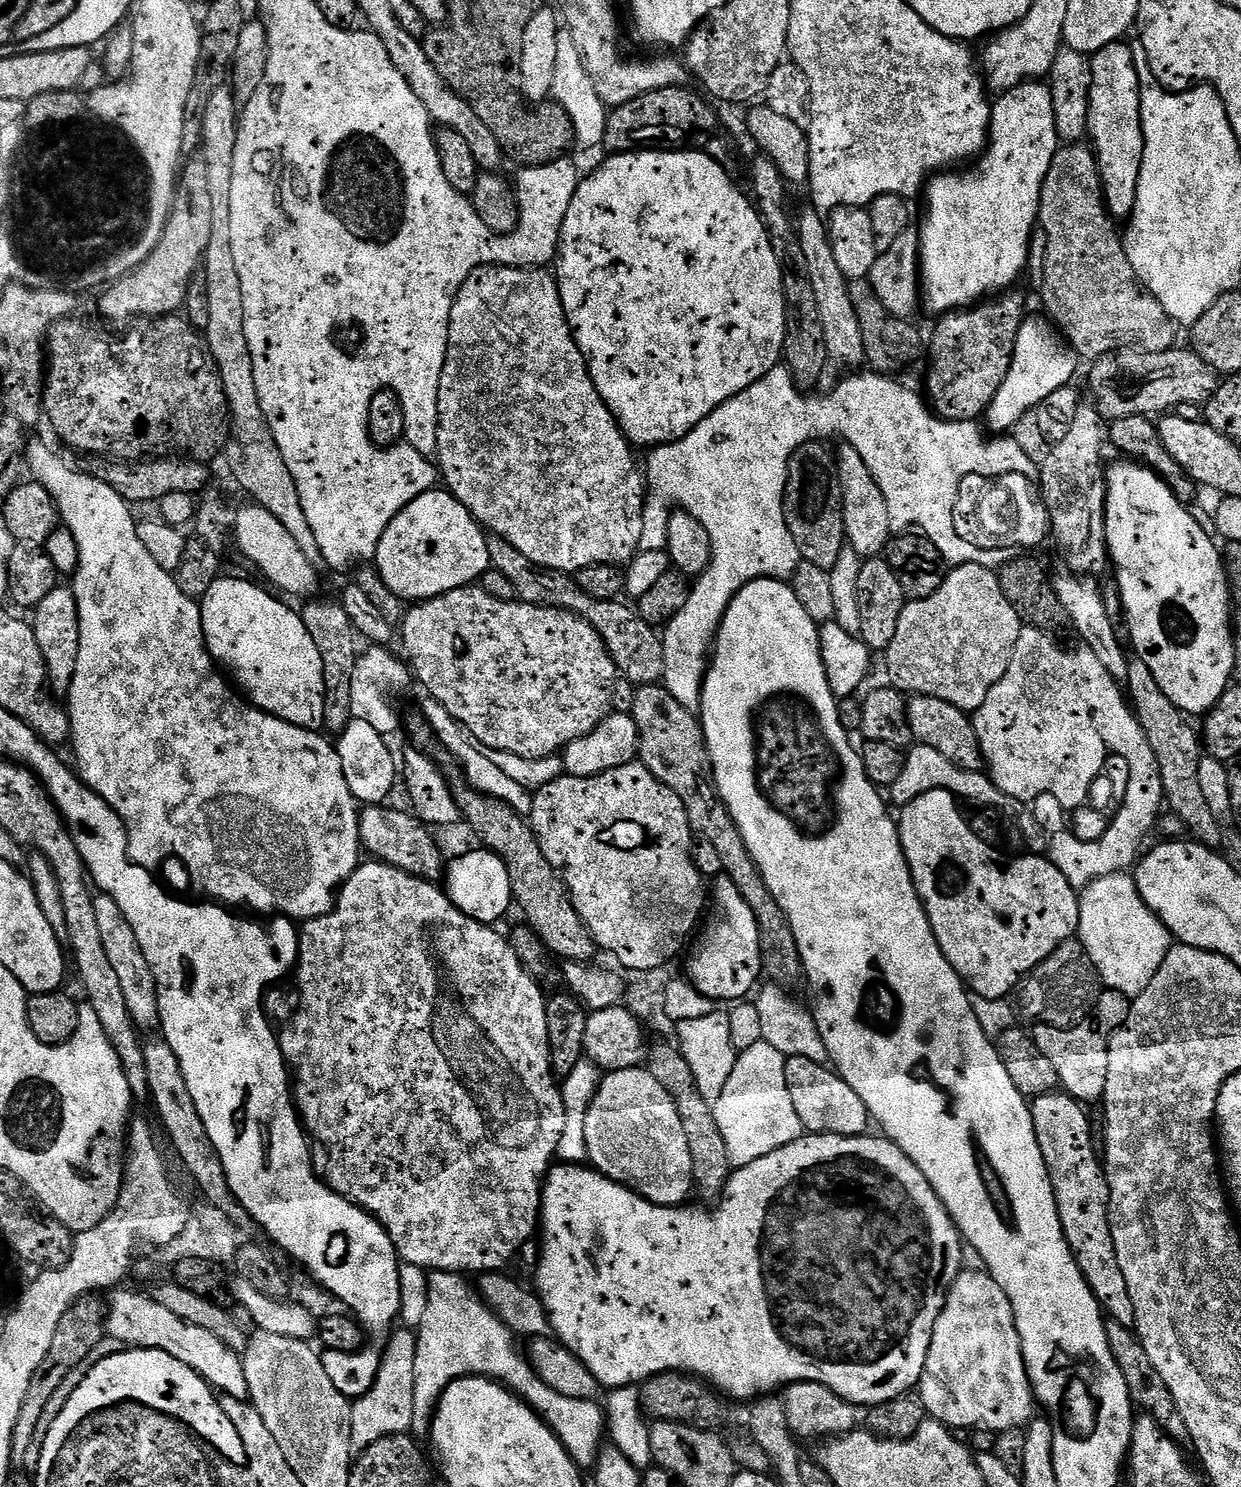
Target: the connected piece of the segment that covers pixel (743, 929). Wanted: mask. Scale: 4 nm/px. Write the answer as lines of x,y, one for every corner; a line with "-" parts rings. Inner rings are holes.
721,874
715,877
713,884
716,885
710,888
710,911
703,925
704,933
702,928
700,941
691,945
692,953
691,948
687,953
686,976
699,992
706,994
706,998
717,1002
740,1002
747,997
744,995
748,991
751,993
757,987
756,979
762,976
758,922
754,918
754,910
750,910
746,898
738,894
738,886
734,886
731,878

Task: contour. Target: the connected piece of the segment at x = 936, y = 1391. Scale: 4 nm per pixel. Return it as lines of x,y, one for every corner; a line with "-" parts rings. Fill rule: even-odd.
961,1271
948,1296
944,1309
934,1322
934,1334
926,1358
924,1376
918,1385
918,1395
924,1403
924,1411
933,1420
947,1424
949,1428
989,1428
997,1434
1011,1428
1024,1428
1033,1419
1034,1397
1028,1371
1022,1358
1022,1342
1018,1338
1014,1310
1010,1298
994,1282
987,1271

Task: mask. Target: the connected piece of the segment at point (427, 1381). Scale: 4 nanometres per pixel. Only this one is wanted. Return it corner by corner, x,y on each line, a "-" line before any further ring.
432,1272
428,1277
426,1315
416,1332
417,1354
414,1367
414,1412
411,1431
427,1437
432,1430
432,1415
441,1394
455,1380
477,1375
480,1356
484,1356
483,1375
515,1392
530,1405
562,1442
570,1458
582,1470
595,1465
606,1440
604,1409
595,1400
566,1398
538,1378
527,1355
516,1343
517,1337
500,1321
500,1317
480,1299
463,1275
454,1272

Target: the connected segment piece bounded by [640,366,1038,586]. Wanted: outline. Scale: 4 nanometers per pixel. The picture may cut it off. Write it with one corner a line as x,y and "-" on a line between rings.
777,366
771,368
765,376
758,378
758,382
754,382
746,390
742,390
742,394
738,394
734,398
730,398
726,402
722,402
722,406
718,406
710,415
702,422
698,422
698,426
694,430
690,430
690,434
686,434
682,439
675,440
669,444
658,444
651,449
652,452
648,456
648,468
646,464
646,499
644,501
644,525
642,526
642,538
640,543
645,552
659,552
667,545
666,530
668,529
668,518
673,511
674,506
679,505
683,511
689,512
694,519
706,526
706,534
710,534
710,546
712,547
712,563
708,565
708,569
704,571
703,579
717,580
720,584
736,584
735,586
743,586
749,584
751,580
783,580
787,581
796,572
796,567
801,564
800,551
794,542
794,534
790,534
790,526
786,526
786,514
784,513
784,487
786,486
786,478
788,477
788,463
794,454
794,450
798,446
802,446
807,440
820,440
828,438
824,436
841,436
839,439
845,444
854,446
854,450
858,450
858,454
862,454
862,462
866,462
866,466
870,466
870,474
874,474
874,482
878,482
878,486
882,490
882,494
886,498
886,506
890,510
890,514
894,518
898,518
904,524
913,524
913,529
919,530
927,540
934,542
934,546
938,546
938,550
942,554
945,565
955,566
957,564
981,564
987,568
996,570
1000,565
1005,564
1010,559
1010,552
1004,548
979,548
976,544
971,544
968,540
963,540
956,533
956,495
960,492
960,479
963,476
989,476
995,478
997,476
1005,476
1006,474
1022,474
1023,476
1032,478
1037,475
1037,461
1032,461
1028,457
1028,452
1016,440
1011,440
1011,435
996,434
987,440
984,437
985,429
974,420
941,420
939,416
930,411
929,405
923,399
920,400
907,388
904,384
899,384
896,378
888,374
877,374
871,370
861,371
859,374
848,374
844,381
837,386
833,392
828,392
825,396
812,396
816,394
805,394
801,389
797,388
796,383
792,380
792,375
787,366

